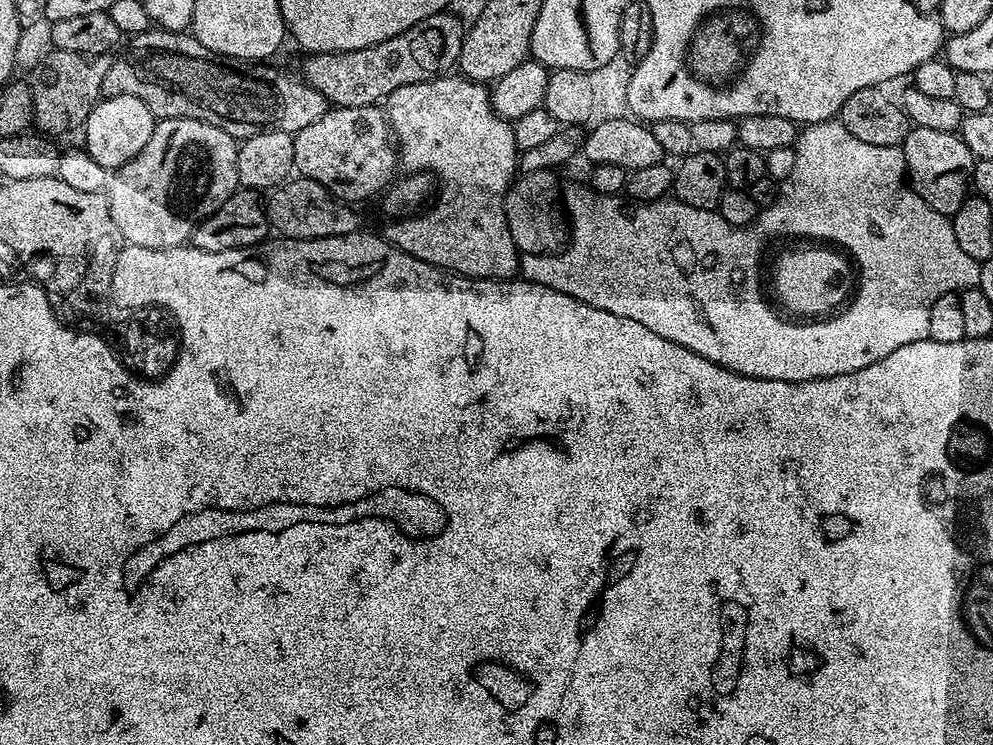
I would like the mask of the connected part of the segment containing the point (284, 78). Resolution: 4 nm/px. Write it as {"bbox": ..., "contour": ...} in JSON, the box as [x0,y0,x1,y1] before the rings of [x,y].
{"bbox":[101,30,330,138],"contour":[[[149,30],[131,37],[127,43],[128,49],[113,59],[110,70],[106,70],[106,78],[102,78],[101,97],[130,94],[146,102],[153,116],[160,120],[197,120],[218,126],[218,130],[226,130],[226,134],[234,138],[243,138],[263,132],[294,134],[310,126],[310,122],[322,118],[322,114],[326,114],[330,107],[328,99],[299,75],[291,76],[280,68],[267,68],[269,65],[264,62],[239,60],[206,50],[206,46],[202,46],[202,42],[198,42],[187,31]]]}

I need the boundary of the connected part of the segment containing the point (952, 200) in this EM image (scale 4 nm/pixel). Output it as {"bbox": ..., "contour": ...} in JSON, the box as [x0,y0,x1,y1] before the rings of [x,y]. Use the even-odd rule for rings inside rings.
{"bbox":[902,127,976,217],"contour":[[[909,127],[902,145],[907,179],[913,190],[938,214],[951,217],[969,195],[972,182],[972,167],[976,165],[970,146],[960,135],[946,130],[926,130]]]}

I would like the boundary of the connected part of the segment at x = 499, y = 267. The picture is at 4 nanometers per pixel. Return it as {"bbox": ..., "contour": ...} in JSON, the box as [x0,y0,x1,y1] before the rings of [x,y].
{"bbox":[386,74,521,280],"contour":[[[440,74],[430,80],[421,80],[418,84],[402,86],[388,95],[386,101],[386,115],[391,135],[398,141],[398,160],[404,164],[409,173],[429,173],[438,181],[438,196],[440,201],[429,210],[425,216],[422,214],[413,215],[411,218],[401,219],[399,222],[392,222],[386,231],[386,239],[395,248],[401,248],[406,254],[418,258],[422,262],[432,264],[435,268],[442,268],[445,272],[451,272],[457,276],[468,276],[472,280],[510,280],[520,271],[521,253],[517,251],[515,242],[511,240],[508,232],[507,222],[504,220],[504,199],[518,176],[518,149],[514,142],[514,130],[512,124],[503,120],[492,108],[490,92],[483,84],[476,80],[468,80],[459,74]]]}

